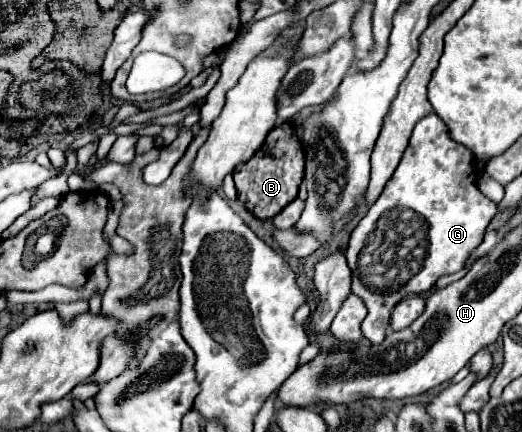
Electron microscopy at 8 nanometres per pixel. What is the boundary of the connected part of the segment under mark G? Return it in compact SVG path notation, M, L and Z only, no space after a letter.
M430 113L420 119L414 127L410 145L398 169L394 171L376 205L372 205L368 215L352 231L346 251L348 267L352 269L352 291L362 297L368 307L368 315L362 323L362 333L372 345L380 343L386 337L390 313L398 301L402 301L406 295L428 291L428 285L432 289L436 279L442 275L460 271L470 253L482 243L486 227L498 209L496 203L480 193L476 179L478 173L472 153L448 137L448 129L444 129L440 117L436 113Z

